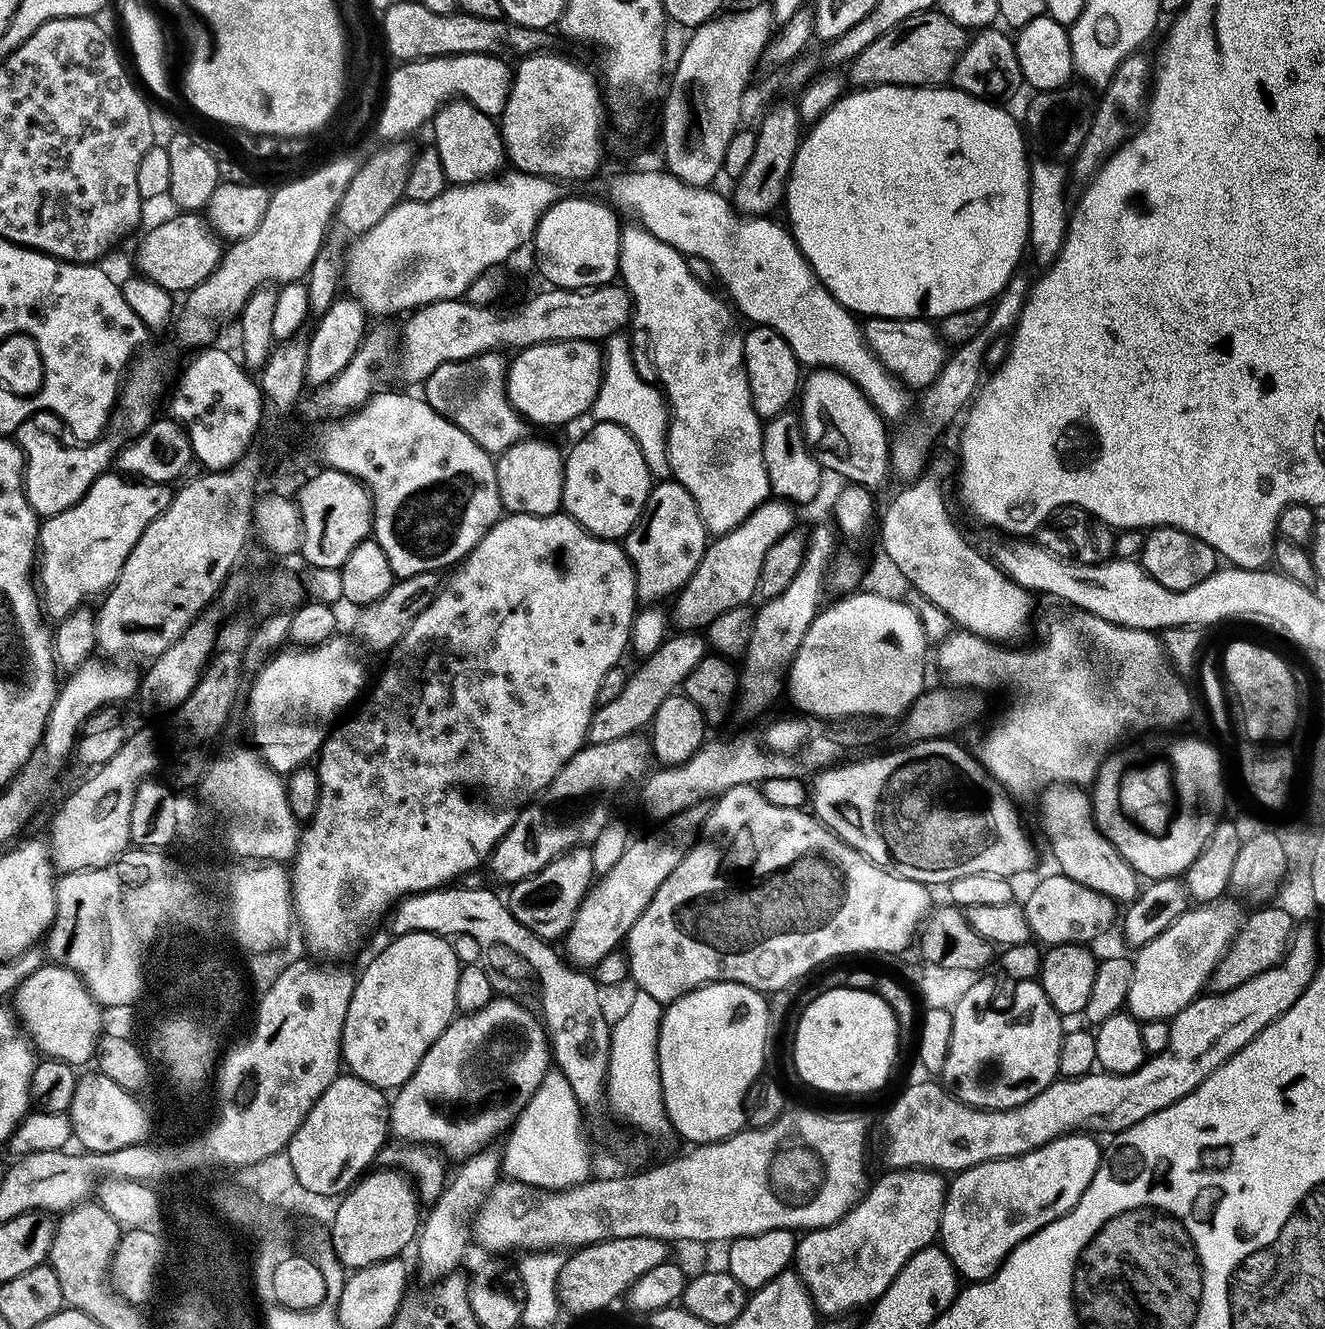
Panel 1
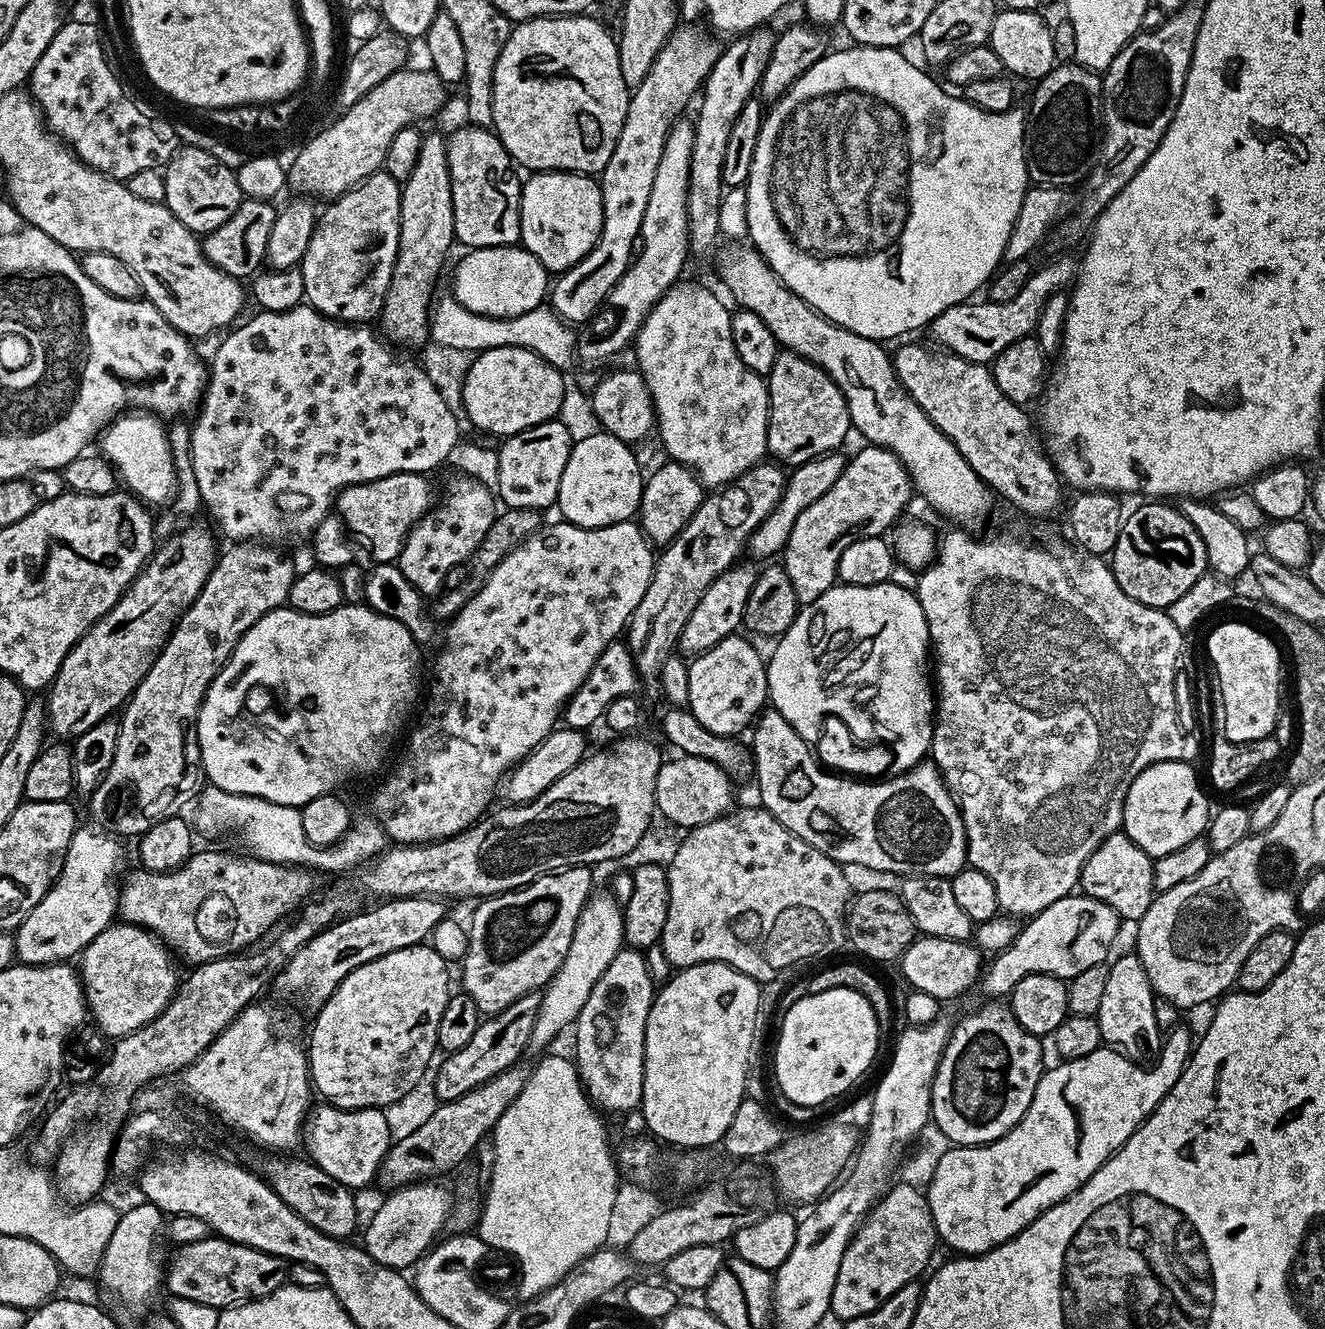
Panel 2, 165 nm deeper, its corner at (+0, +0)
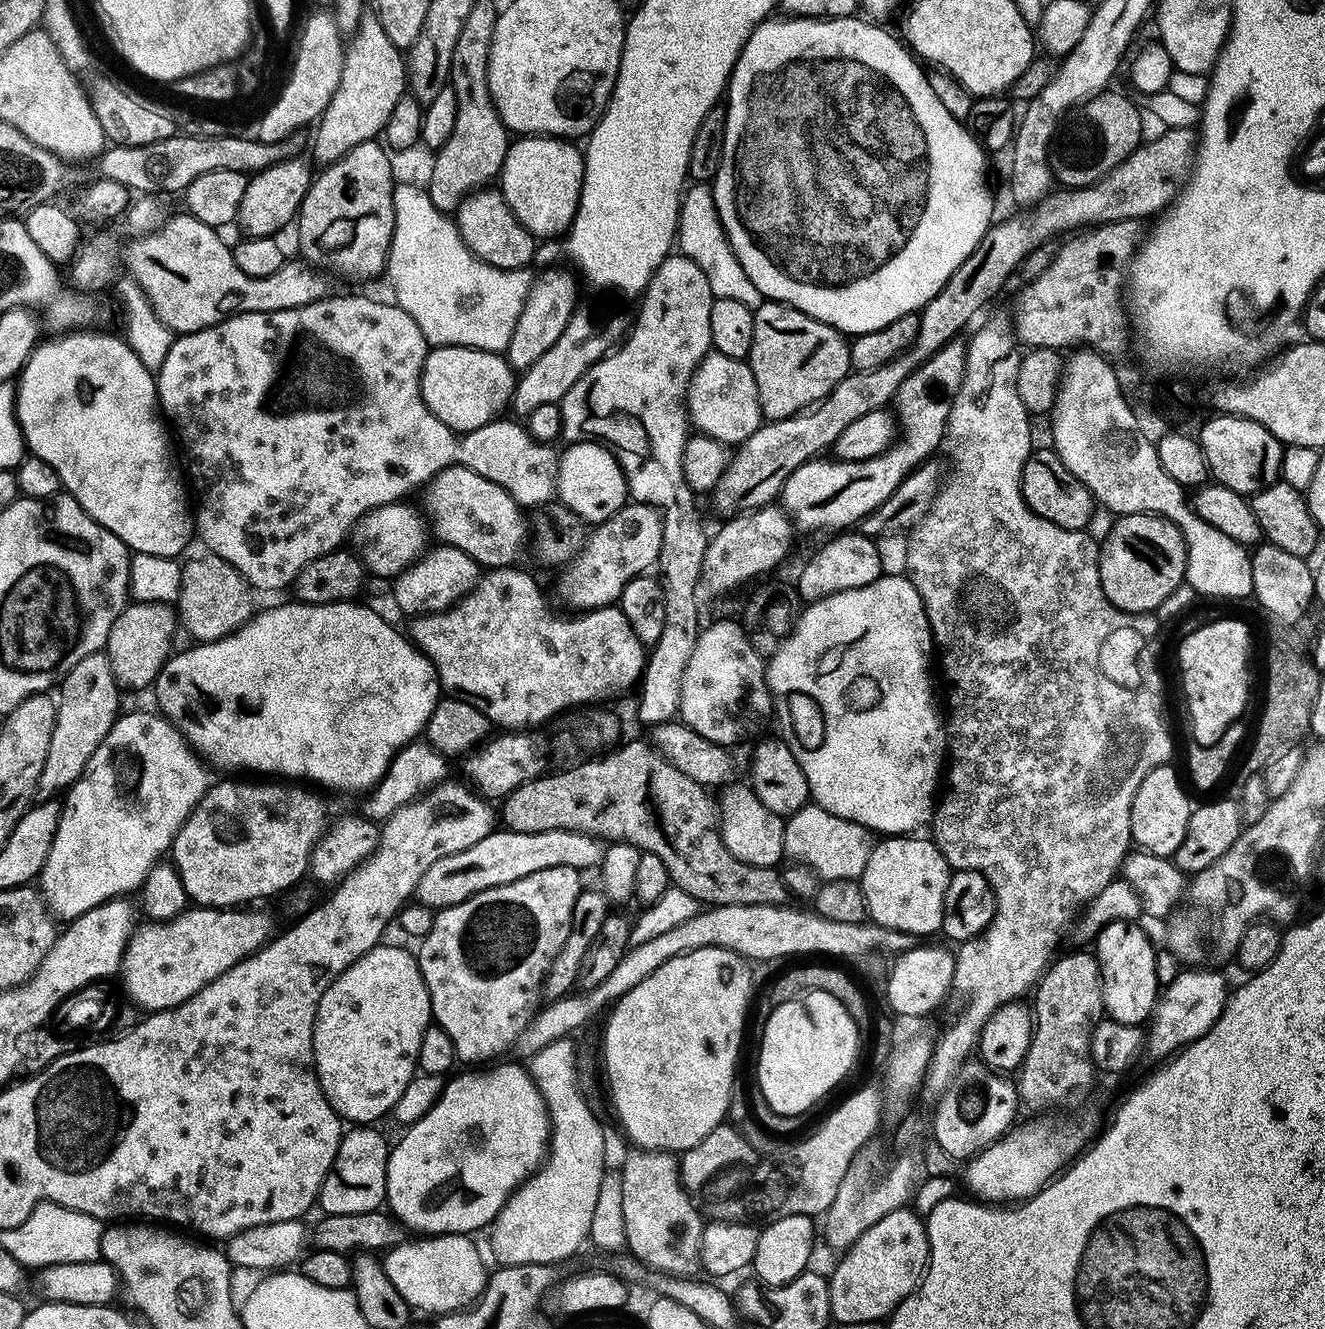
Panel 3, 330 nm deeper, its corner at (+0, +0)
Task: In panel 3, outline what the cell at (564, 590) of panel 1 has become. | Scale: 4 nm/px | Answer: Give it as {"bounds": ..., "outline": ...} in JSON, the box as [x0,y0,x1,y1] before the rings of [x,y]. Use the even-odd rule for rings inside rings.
{"bounds":[560,503,664,610],"outline":[[[625,503],[624,507],[619,508],[609,520],[603,520],[602,523],[591,529],[584,548],[561,571],[564,572],[560,576],[561,598],[570,607],[576,608],[572,610],[591,610],[615,605],[620,599],[622,590],[626,590],[637,576],[645,575],[651,569],[648,568],[651,564],[653,567],[659,561],[663,529],[664,521],[661,509],[651,508],[649,504]]]}

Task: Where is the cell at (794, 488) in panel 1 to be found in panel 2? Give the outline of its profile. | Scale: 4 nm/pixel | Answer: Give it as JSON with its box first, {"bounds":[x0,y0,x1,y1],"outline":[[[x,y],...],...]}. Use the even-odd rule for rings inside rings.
{"bounds":[766,350,853,466],"outline":[[[791,350],[781,351],[774,366],[766,377],[768,386],[768,452],[781,465],[799,466],[810,462],[827,452],[835,452],[841,447],[840,443],[847,438],[848,432],[853,431],[850,410],[846,406],[846,398],[842,390],[814,362],[800,356]]]}

